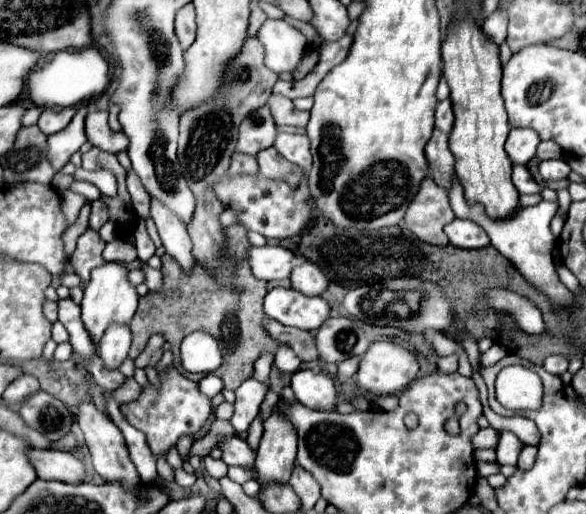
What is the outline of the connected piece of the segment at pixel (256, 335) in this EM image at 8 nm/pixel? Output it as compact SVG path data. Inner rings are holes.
M231 225L225 227L225 255L229 259L235 259L235 271L233 271L233 279L227 285L217 283L215 275L209 275L209 269L205 271L203 265L195 263L193 271L189 275L183 273L181 265L171 257L171 255L163 255L163 289L159 293L149 291L145 297L139 297L139 307L129 323L131 333L133 333L133 343L129 349L129 357L137 359L137 355L145 349L149 335L153 333L163 333L167 343L171 343L171 351L175 357L175 367L181 375L185 375L187 379L199 381L199 375L187 373L183 367L179 367L179 345L183 341L185 335L193 333L193 331L205 331L215 335L221 353L223 353L223 365L215 371L217 377L223 379L225 389L237 389L249 375L253 375L253 363L259 357L259 353L263 351L271 351L275 353L279 343L275 339L271 339L271 335L265 331L263 321L265 321L265 313L263 313L263 297L267 293L267 283L257 279L251 273L249 261L247 261L247 253L249 253L249 239L247 239L247 231L241 225Z

